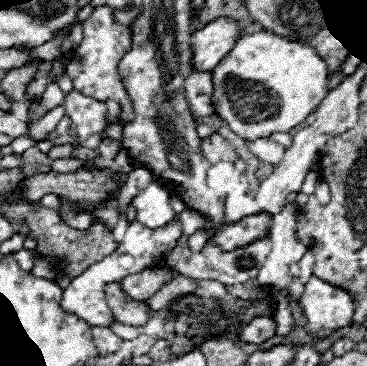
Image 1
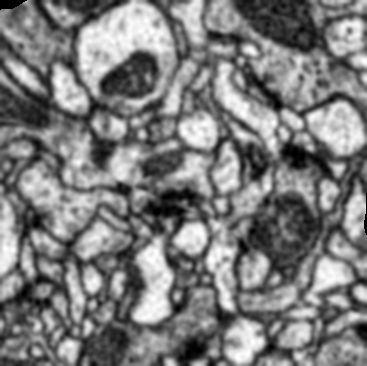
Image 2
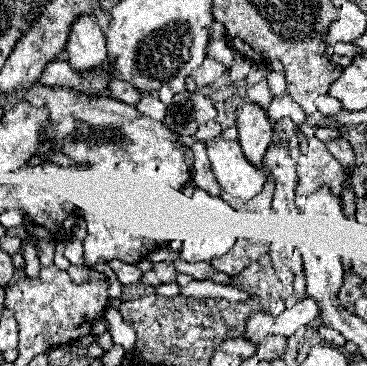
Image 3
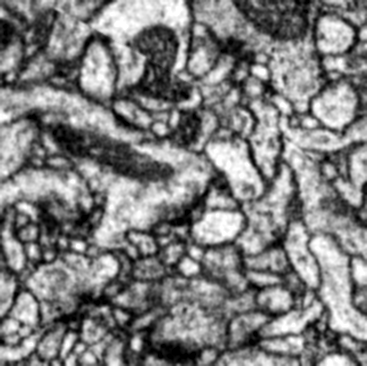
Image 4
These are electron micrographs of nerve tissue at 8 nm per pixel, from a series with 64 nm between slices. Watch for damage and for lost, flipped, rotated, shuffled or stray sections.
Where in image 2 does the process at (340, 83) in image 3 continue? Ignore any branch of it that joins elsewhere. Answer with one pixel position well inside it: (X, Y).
(339, 126)

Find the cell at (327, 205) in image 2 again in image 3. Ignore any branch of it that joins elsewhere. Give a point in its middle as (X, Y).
(341, 147)

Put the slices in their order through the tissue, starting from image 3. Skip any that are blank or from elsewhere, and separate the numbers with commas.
3, 4, 1, 2

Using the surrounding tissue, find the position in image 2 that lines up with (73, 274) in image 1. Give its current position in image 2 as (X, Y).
(217, 336)

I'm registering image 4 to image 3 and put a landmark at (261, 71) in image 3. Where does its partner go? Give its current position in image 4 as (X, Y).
(249, 67)

